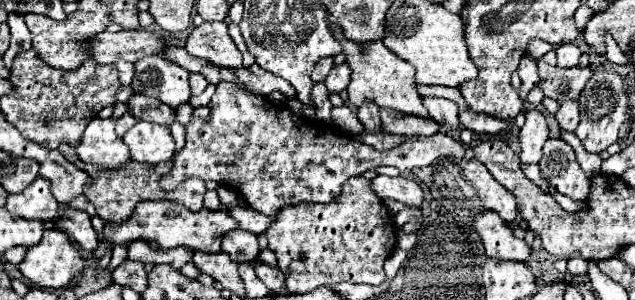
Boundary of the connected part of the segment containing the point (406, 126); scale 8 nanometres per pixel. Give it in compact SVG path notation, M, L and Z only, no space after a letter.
M381 109L383 129L395 135L433 135L439 131L439 125L431 117L413 117L399 113L395 109Z

